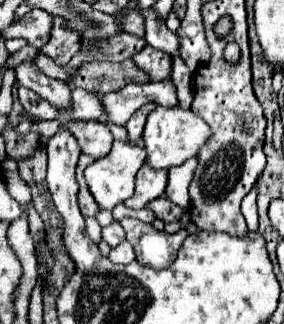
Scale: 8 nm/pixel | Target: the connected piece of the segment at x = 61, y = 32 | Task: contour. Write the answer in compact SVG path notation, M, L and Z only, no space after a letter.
M60 16L54 18L50 40L40 48L42 54L52 58L58 64L68 64L68 60L80 52L80 34L72 32L72 28L66 28L64 20Z

